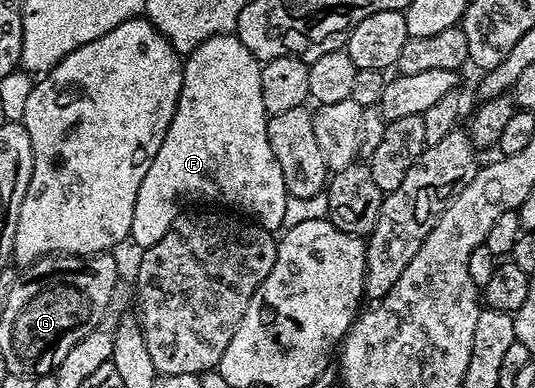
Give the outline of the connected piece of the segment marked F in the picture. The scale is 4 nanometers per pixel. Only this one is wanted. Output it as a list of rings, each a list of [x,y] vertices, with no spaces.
[[[236,34],[227,36],[212,36],[202,42],[201,45],[191,53],[188,53],[183,60],[183,86],[179,90],[179,102],[175,114],[171,118],[171,126],[167,126],[167,138],[163,138],[163,146],[159,146],[159,154],[155,154],[155,162],[151,162],[151,170],[147,170],[142,184],[139,186],[139,194],[135,194],[135,214],[131,214],[131,230],[129,240],[138,244],[138,249],[144,250],[155,246],[163,234],[175,222],[175,218],[186,211],[190,206],[225,206],[230,204],[242,217],[248,218],[252,223],[259,224],[268,232],[276,233],[282,227],[283,214],[286,212],[289,191],[283,186],[283,170],[279,170],[279,162],[275,162],[275,154],[271,154],[271,146],[267,142],[267,122],[269,117],[265,115],[263,106],[263,86],[261,85],[262,61],[254,58],[251,50],[243,46],[243,42]]]

